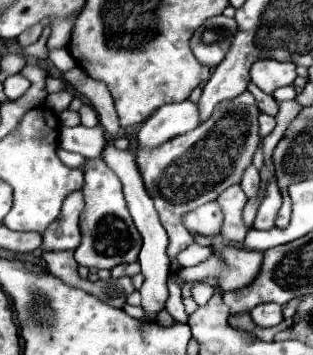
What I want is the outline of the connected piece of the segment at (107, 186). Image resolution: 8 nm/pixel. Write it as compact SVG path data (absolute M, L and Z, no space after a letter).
M102 158L96 160L86 160L84 164L84 212L80 214L80 232L82 232L82 242L74 250L74 258L80 266L86 268L114 268L124 262L136 262L138 252L142 250L142 236L136 230L128 208L126 200L122 196L122 184L120 180L110 180L114 178L110 174L110 168L104 164Z

